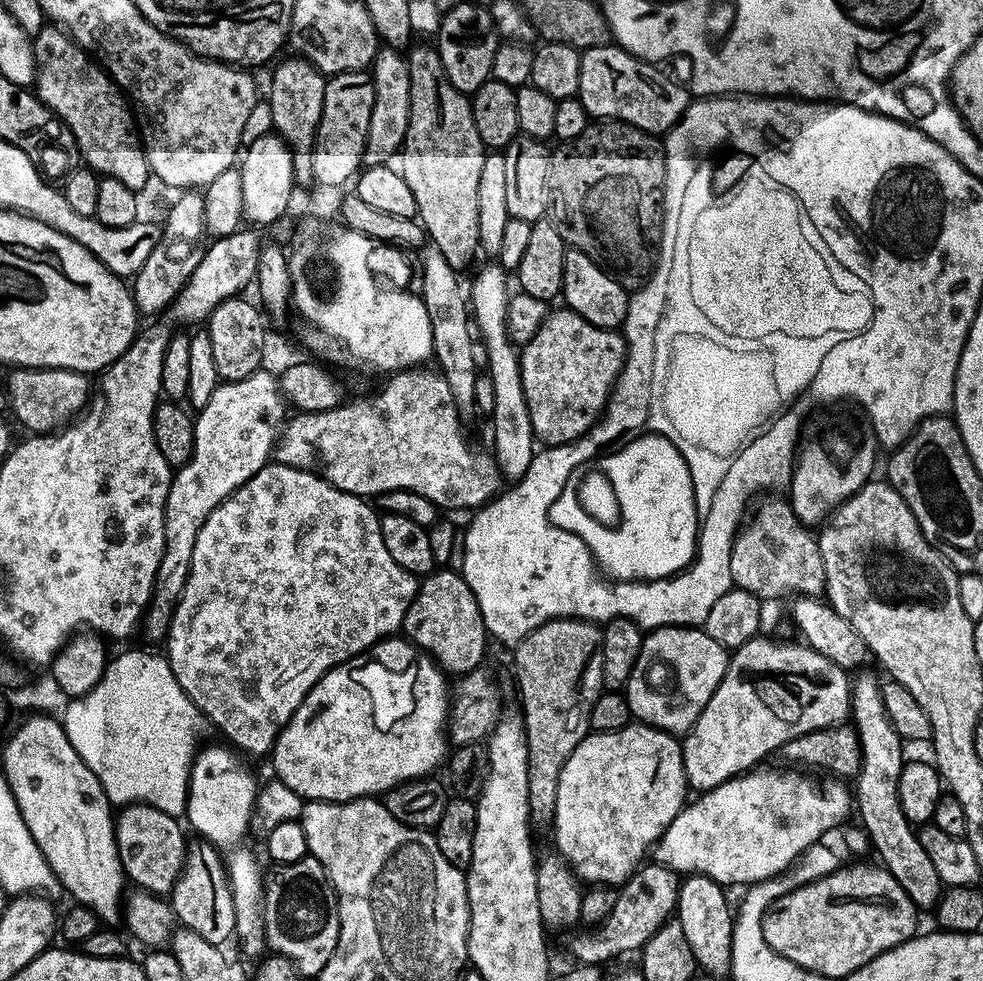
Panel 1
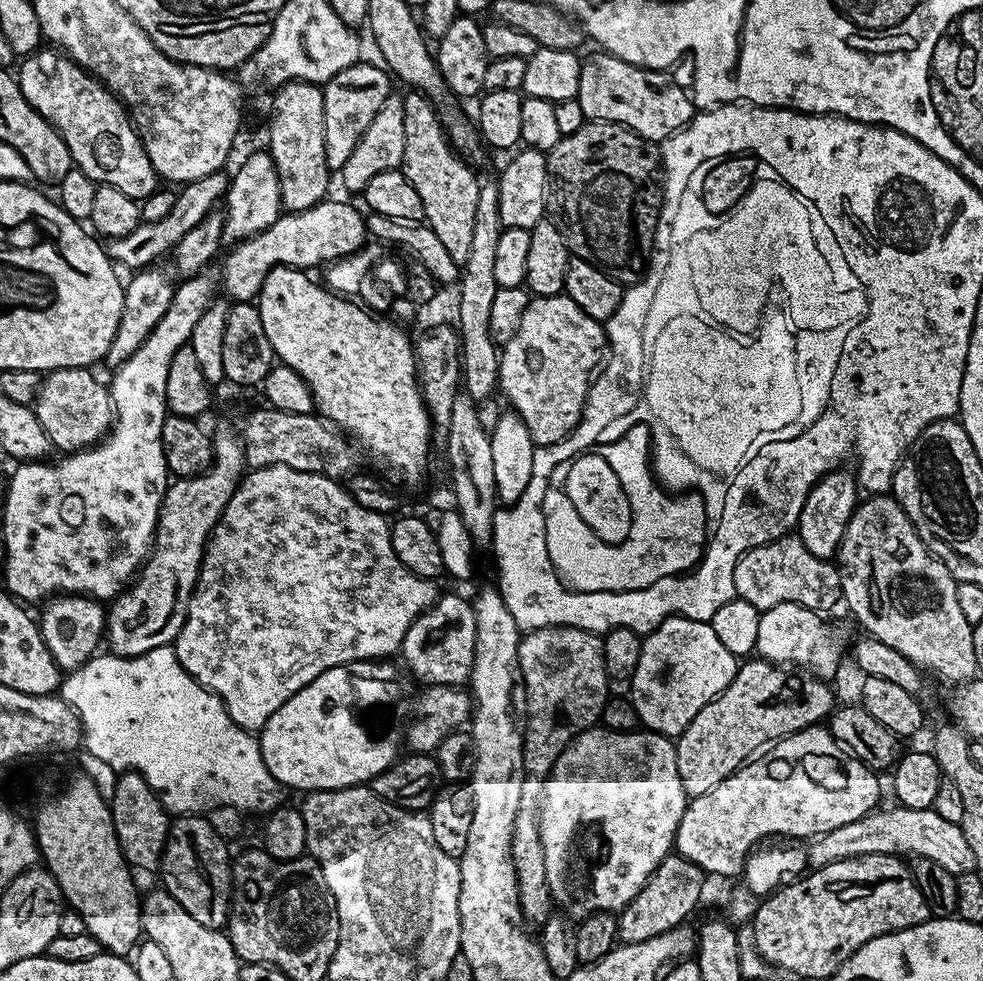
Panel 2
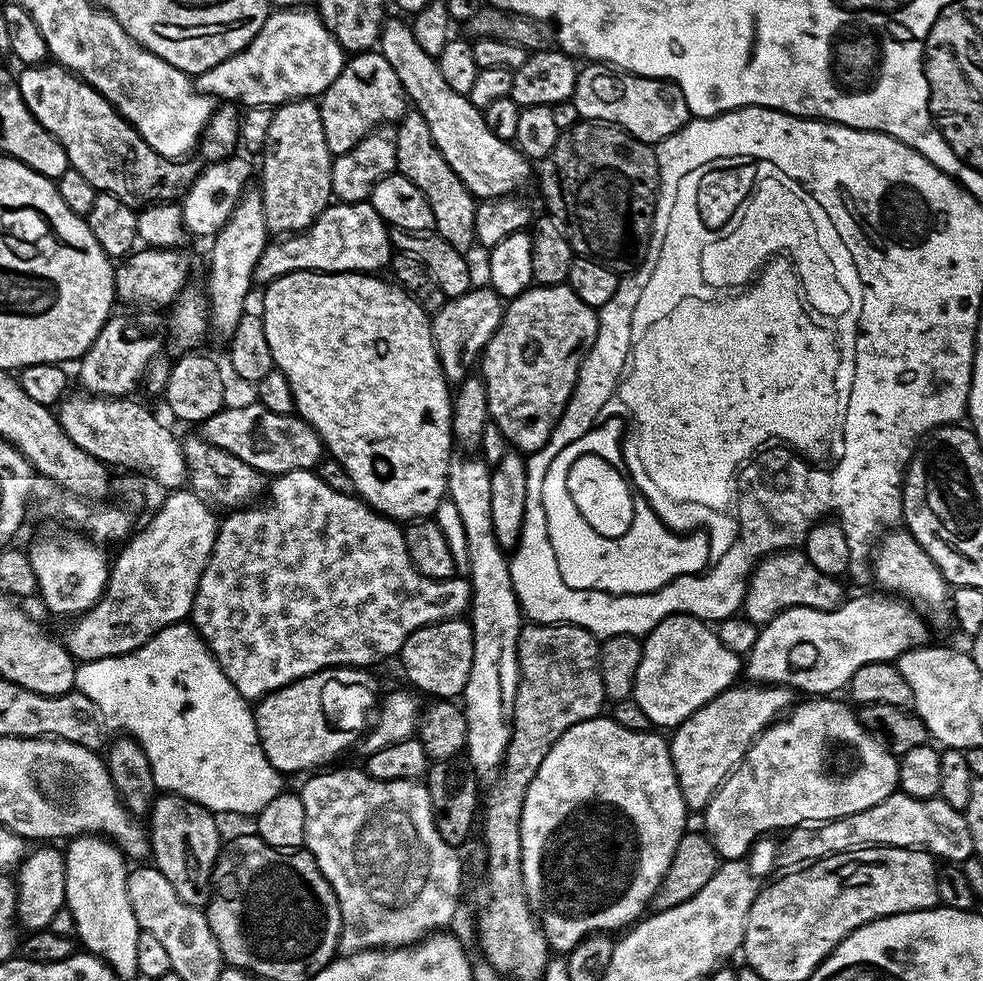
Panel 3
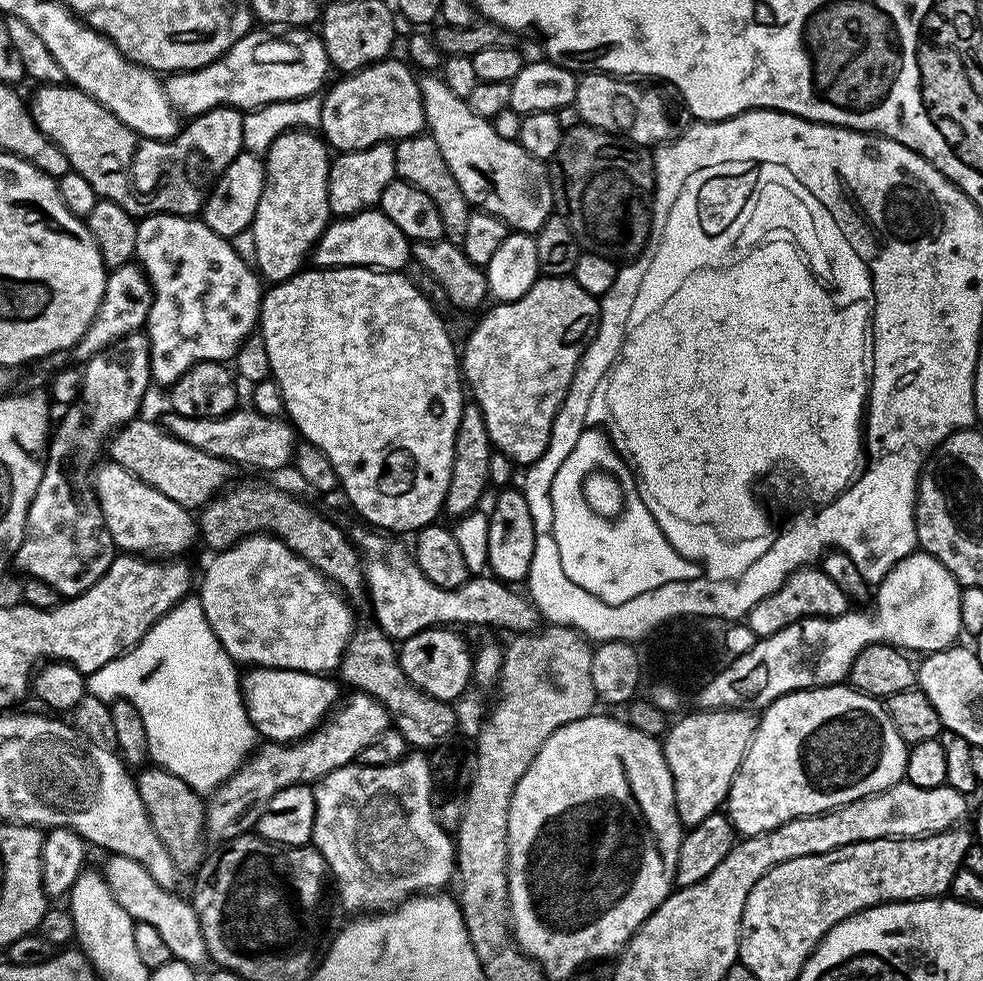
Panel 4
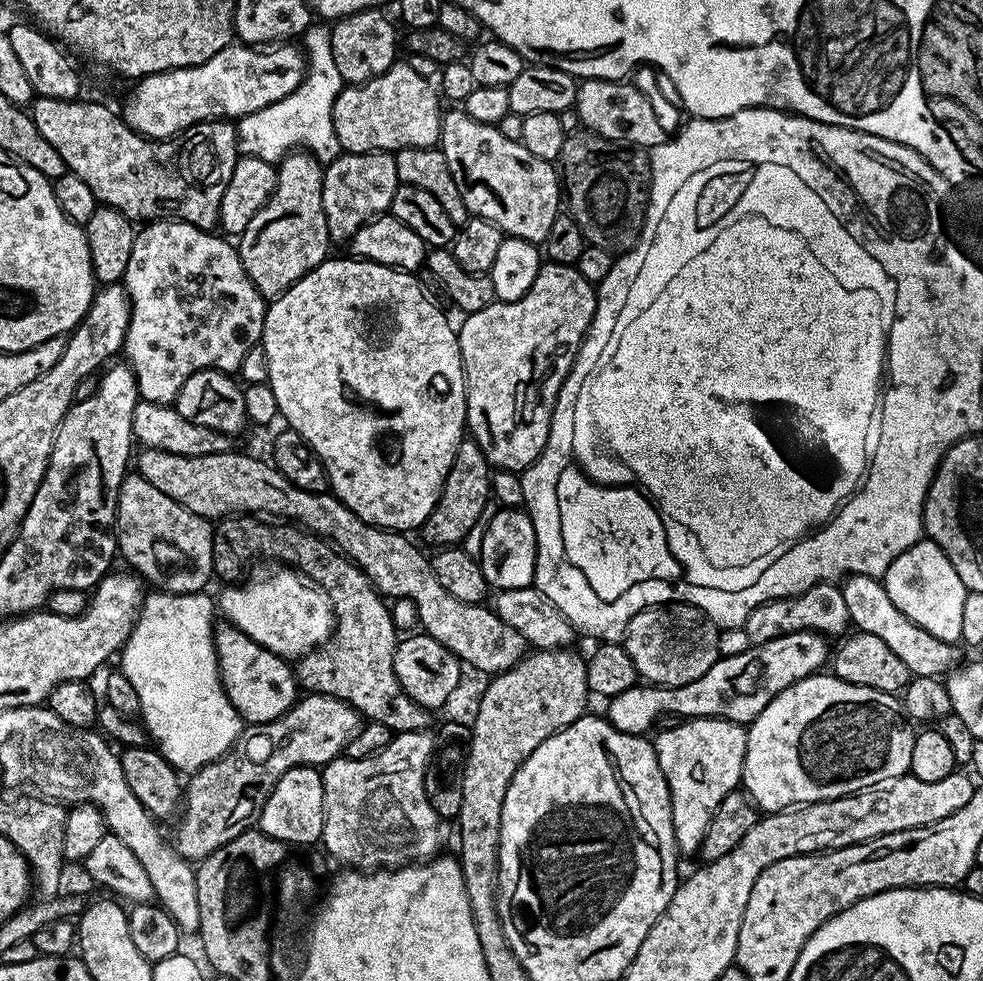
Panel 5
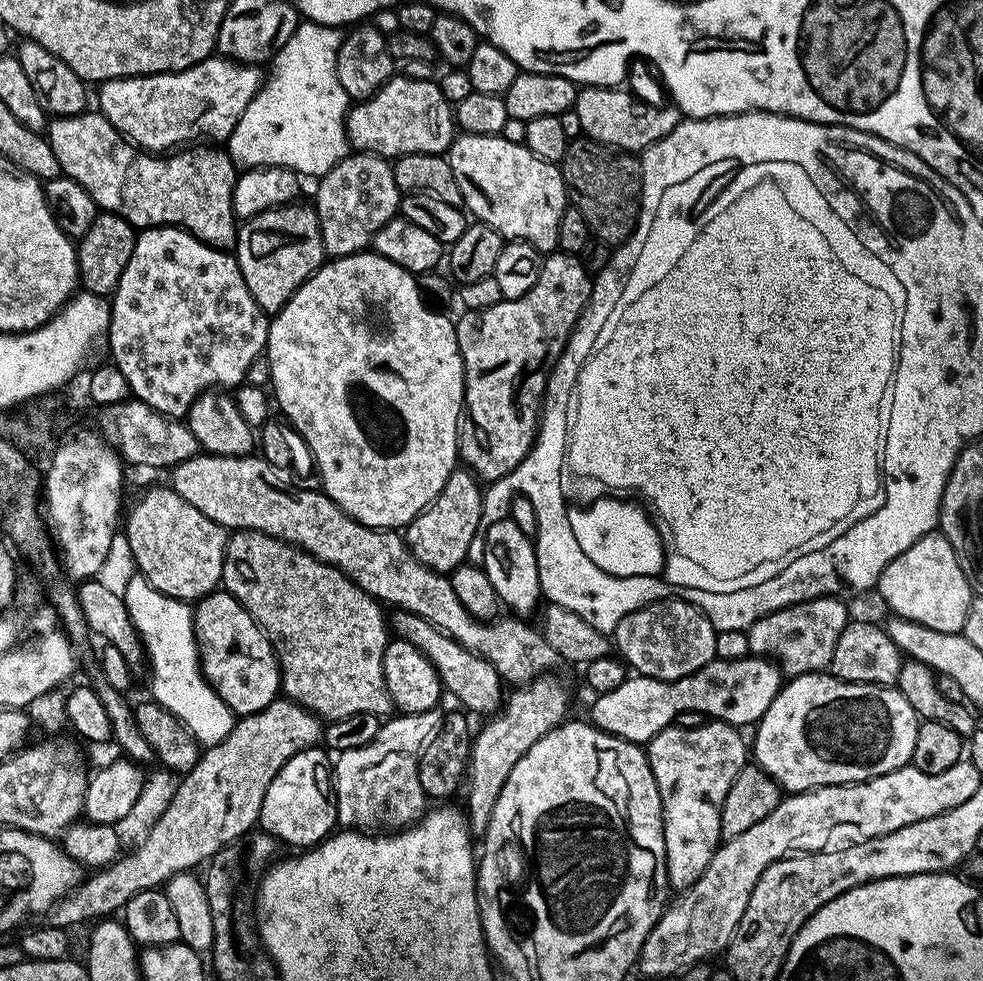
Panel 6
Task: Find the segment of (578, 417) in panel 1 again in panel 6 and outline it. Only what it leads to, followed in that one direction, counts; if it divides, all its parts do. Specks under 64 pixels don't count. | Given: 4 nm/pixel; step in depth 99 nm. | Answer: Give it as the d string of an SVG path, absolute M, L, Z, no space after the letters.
M557 250L544 256L542 274L538 274L538 282L534 282L534 286L530 286L530 290L526 294L522 294L522 298L500 300L494 306L490 306L481 312L465 311L463 313L464 317L455 321L456 337L458 338L458 346L464 363L464 412L466 413L466 418L460 421L458 456L463 467L481 481L491 482L510 475L522 462L522 458L526 458L526 454L531 450L540 427L540 413L542 411L544 391L548 389L548 375L552 373L552 367L556 365L558 358L563 354L564 347L568 344L568 336L576 328L581 312L588 307L588 299L592 296L592 282L593 277L582 266L579 256L571 256L569 252Z

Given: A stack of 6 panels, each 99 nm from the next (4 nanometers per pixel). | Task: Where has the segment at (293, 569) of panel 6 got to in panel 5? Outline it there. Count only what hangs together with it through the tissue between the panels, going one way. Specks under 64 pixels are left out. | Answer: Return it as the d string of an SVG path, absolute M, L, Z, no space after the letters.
M237 514L221 519L213 527L212 571L217 577L221 576L224 582L236 582L241 579L240 571L251 560L256 560L259 556L265 556L268 559L265 561L268 562L279 562L284 566L299 566L301 569L308 568L311 564L324 563L322 591L328 598L334 617L332 637L315 652L307 652L304 656L299 657L294 668L299 687L305 693L320 693L344 700L349 706L355 708L361 717L374 722L382 722L392 729L393 733L411 732L427 725L424 723L430 716L429 709L419 708L413 704L412 699L402 690L402 686L394 674L398 629L392 621L392 614L385 597L381 596L374 585L368 581L367 574L353 560L349 560L339 548L329 543L325 537L316 536L292 522L272 522L272 525L268 525L263 524L260 520L263 519L252 514Z

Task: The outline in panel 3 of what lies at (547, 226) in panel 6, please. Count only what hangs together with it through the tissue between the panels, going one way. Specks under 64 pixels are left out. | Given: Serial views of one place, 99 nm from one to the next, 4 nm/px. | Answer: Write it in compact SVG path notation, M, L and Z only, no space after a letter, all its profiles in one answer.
M385 19L378 51L384 55L386 62L390 62L390 66L394 66L394 74L398 74L398 82L402 82L411 107L426 118L426 126L430 126L430 134L438 150L442 150L442 158L450 162L450 170L462 178L473 196L480 200L492 200L495 196L511 196L521 191L519 188L534 172L528 157L520 152L515 143L497 138L490 131L490 126L486 126L483 111L473 106L467 95L455 93L450 88L442 78L437 57L426 54L426 50L418 46L407 19Z

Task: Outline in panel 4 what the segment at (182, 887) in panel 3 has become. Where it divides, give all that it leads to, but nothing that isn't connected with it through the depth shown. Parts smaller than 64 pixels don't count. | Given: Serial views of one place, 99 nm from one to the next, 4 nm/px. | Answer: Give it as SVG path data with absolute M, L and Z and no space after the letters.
M144 766L135 773L138 798L142 798L142 806L146 806L146 814L154 826L154 834L162 838L162 846L166 846L166 854L170 854L174 866L182 874L195 874L204 863L206 847L206 829L204 826L205 801L201 793L186 786L182 778L170 774L159 766Z

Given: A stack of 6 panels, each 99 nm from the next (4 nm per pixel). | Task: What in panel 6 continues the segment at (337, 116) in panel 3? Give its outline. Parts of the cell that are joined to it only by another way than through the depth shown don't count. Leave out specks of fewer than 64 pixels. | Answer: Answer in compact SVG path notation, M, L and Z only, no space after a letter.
M396 74L369 100L353 103L344 125L349 145L358 152L375 152L385 158L435 152L444 154L454 139L454 108L443 96L439 83L416 81Z

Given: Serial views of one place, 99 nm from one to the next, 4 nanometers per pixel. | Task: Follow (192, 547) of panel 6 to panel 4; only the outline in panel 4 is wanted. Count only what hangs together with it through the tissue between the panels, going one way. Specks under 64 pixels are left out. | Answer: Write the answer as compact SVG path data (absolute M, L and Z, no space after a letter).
M111 462L102 464L94 472L94 491L106 530L110 530L113 545L121 553L141 558L180 558L192 543L197 543L198 524L189 509L178 506L154 486L146 486L130 470Z

